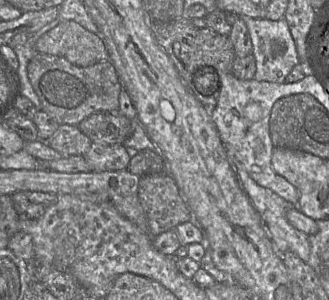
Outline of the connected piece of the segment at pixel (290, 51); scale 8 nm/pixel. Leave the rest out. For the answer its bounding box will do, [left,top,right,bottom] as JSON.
[241,16,300,83]

